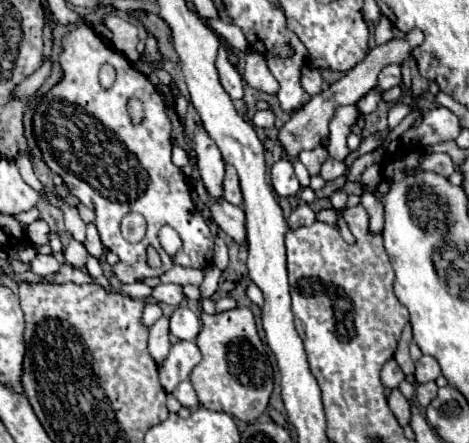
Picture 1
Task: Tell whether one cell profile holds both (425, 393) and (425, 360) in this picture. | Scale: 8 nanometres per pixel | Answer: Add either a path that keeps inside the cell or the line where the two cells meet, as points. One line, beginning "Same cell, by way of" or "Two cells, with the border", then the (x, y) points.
Two cells, with the border (415, 383), (424, 384), (429, 383), (430, 381), (435, 381)

